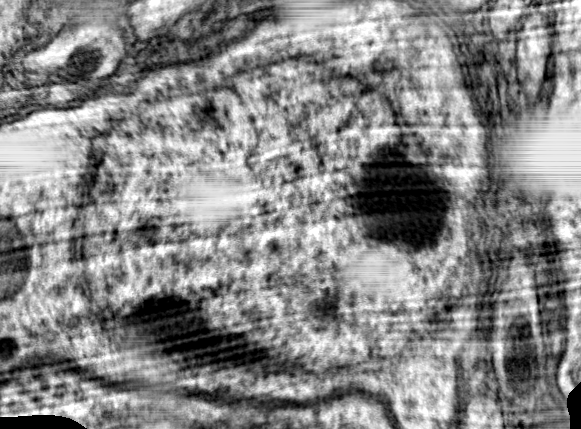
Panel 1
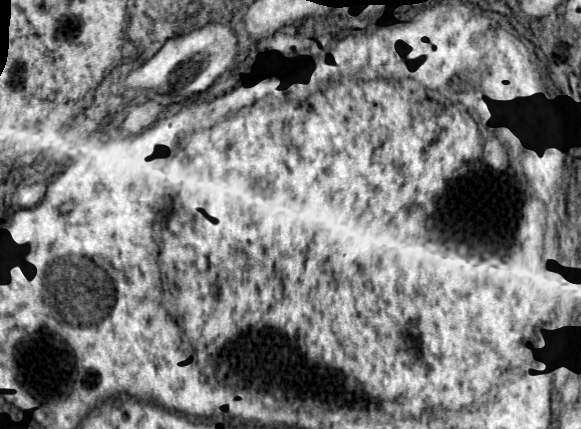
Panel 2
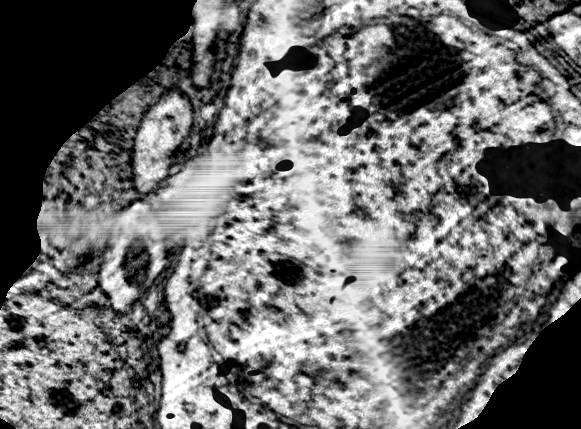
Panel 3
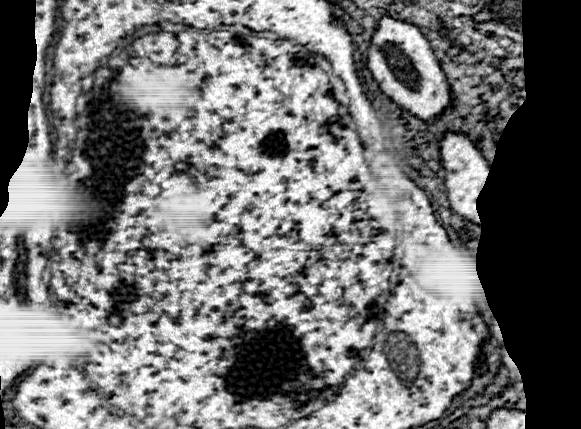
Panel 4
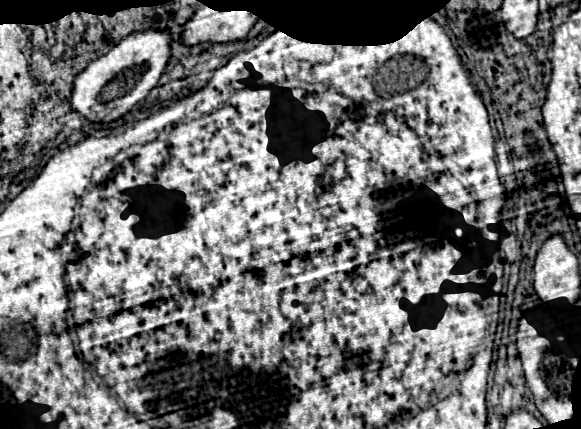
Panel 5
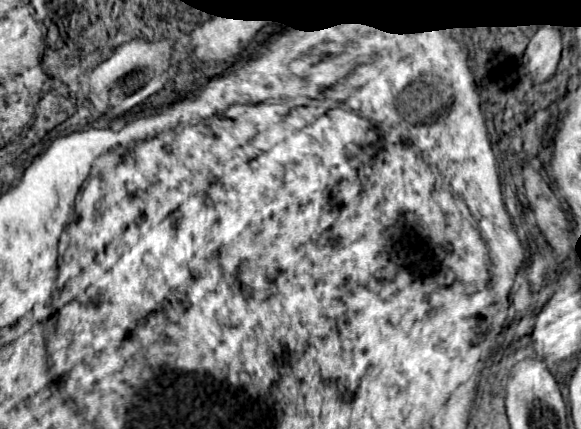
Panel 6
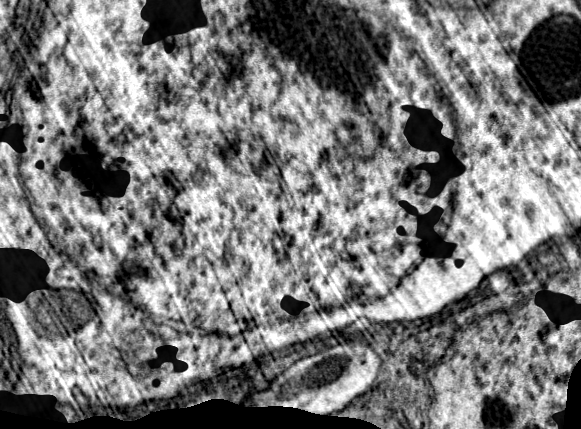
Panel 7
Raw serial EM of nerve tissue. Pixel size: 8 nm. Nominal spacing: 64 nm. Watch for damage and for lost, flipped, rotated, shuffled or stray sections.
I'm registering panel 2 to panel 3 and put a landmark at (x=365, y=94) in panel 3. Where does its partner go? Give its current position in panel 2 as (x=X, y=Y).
(x=440, y=180)

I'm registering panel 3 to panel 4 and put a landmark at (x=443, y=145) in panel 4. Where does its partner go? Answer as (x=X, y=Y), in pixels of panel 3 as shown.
(x=159, y=168)

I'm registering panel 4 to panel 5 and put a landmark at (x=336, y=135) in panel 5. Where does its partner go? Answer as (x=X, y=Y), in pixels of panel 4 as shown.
(x=348, y=293)

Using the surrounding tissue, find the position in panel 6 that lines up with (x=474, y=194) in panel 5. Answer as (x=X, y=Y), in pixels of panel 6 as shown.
(x=484, y=242)

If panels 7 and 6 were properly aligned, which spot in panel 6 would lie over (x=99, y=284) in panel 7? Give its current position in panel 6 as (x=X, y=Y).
(x=400, y=132)

